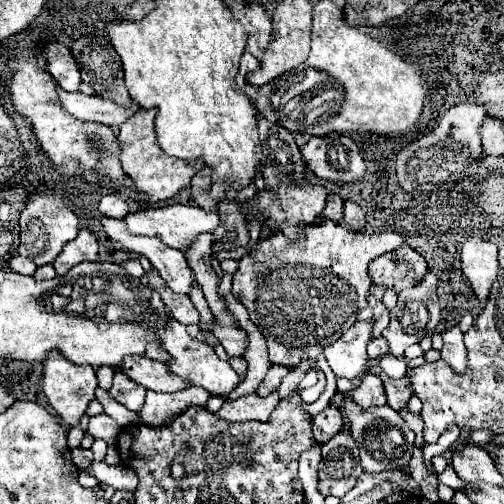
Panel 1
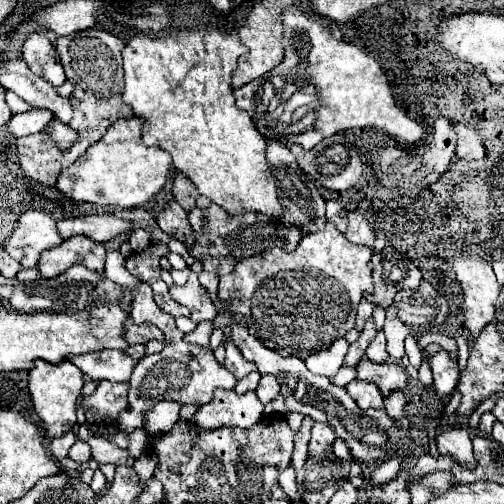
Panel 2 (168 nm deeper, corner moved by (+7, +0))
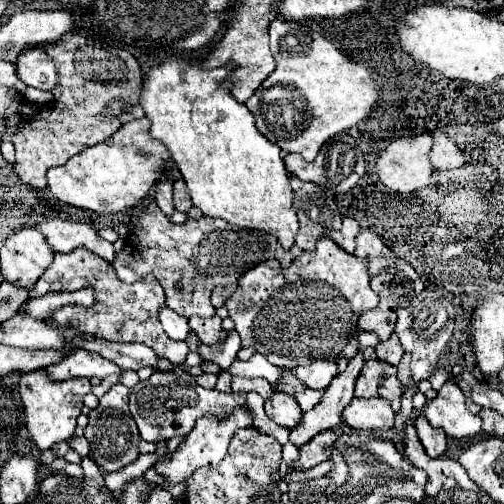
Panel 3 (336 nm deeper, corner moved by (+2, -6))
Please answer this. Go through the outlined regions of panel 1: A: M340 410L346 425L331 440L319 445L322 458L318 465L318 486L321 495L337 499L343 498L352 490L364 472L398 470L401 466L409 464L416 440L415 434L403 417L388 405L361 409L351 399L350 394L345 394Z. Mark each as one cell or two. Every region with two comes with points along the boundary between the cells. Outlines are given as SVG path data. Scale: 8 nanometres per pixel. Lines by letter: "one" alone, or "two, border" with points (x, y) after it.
A: two, border (346, 424), (358, 446), (360, 464), (364, 471)

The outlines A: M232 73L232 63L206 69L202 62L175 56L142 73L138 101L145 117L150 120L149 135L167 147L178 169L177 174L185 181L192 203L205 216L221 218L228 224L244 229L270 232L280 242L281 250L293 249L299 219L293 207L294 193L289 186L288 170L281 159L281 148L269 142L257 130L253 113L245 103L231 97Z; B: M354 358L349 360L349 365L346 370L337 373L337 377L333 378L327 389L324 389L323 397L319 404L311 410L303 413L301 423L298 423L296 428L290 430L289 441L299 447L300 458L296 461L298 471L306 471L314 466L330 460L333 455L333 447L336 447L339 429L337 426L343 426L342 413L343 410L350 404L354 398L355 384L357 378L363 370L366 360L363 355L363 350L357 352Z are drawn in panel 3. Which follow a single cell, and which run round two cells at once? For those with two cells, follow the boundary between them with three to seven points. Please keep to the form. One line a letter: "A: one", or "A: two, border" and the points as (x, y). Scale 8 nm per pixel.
A: one
B: two, border (336, 430), (330, 428), (320, 431), (299, 447)

